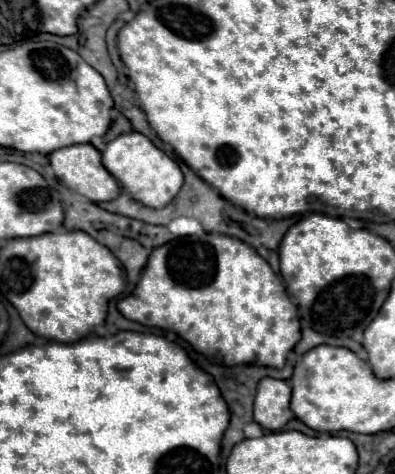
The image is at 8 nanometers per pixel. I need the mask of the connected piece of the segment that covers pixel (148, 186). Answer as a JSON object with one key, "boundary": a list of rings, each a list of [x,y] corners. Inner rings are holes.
{"boundary":[[[138,131],[122,133],[114,141],[110,141],[102,151],[102,163],[110,171],[110,175],[114,175],[114,179],[122,185],[122,189],[126,189],[136,201],[148,207],[168,205],[184,183],[184,175],[178,163]]]}

